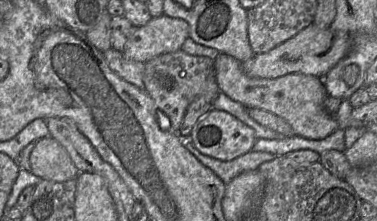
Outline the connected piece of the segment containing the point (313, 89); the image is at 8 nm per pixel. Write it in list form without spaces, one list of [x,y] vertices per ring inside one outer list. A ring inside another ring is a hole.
[[[220,53],[214,60],[214,69],[220,91],[246,108],[266,110],[283,118],[291,125],[295,135],[320,140],[339,129],[335,117],[328,114],[324,108],[324,101],[328,94],[322,78],[304,74],[289,74],[275,79],[249,77],[242,68],[242,62],[224,53]]]

